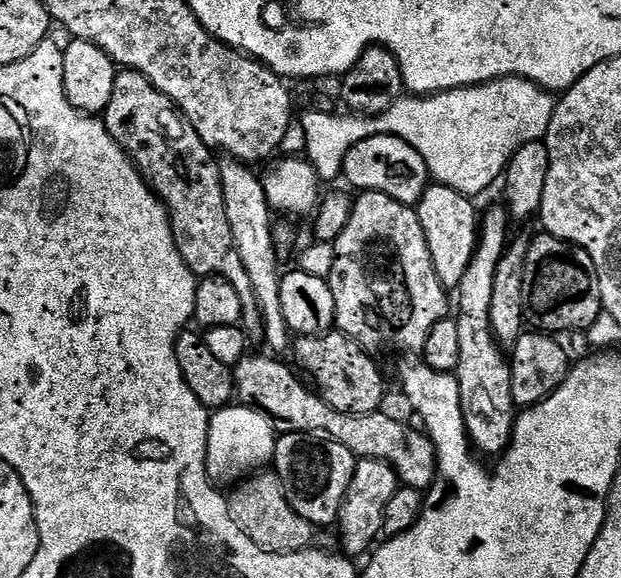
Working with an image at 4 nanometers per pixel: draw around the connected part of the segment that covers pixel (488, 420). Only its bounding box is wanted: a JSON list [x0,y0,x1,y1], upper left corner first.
[455,207,518,458]

